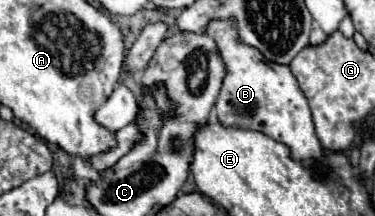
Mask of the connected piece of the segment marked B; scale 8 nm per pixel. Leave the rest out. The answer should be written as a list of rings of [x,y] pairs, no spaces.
[[[210,20],[204,34],[216,40],[226,66],[222,90],[214,106],[218,122],[226,124],[226,128],[250,128],[264,132],[266,136],[286,144],[296,160],[322,156],[322,146],[314,132],[310,106],[306,104],[306,96],[302,96],[290,66],[278,64],[278,70],[282,68],[282,74],[278,74],[274,64],[266,64],[266,58],[262,52],[258,52],[258,48],[250,48],[238,40],[238,28],[234,28],[230,20]]]

